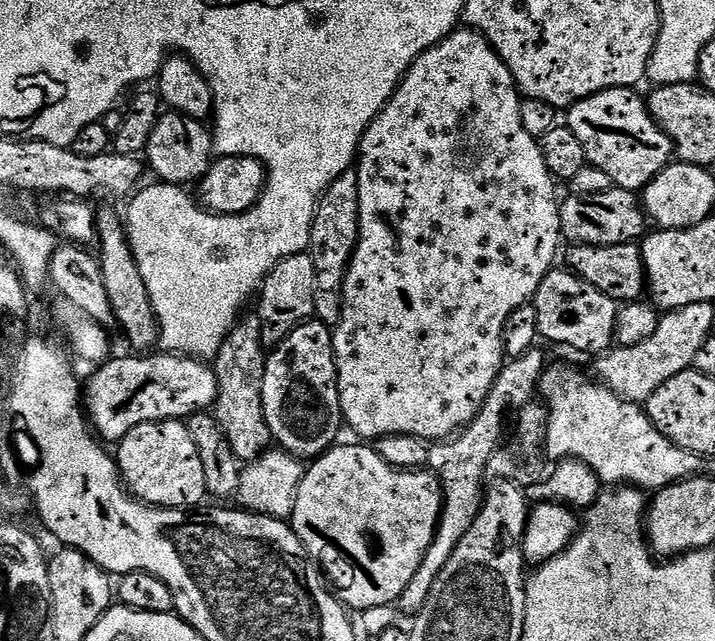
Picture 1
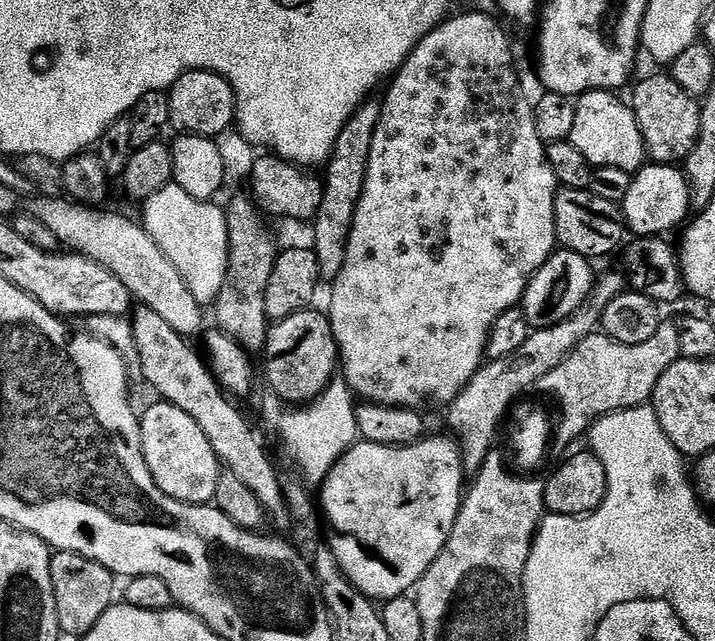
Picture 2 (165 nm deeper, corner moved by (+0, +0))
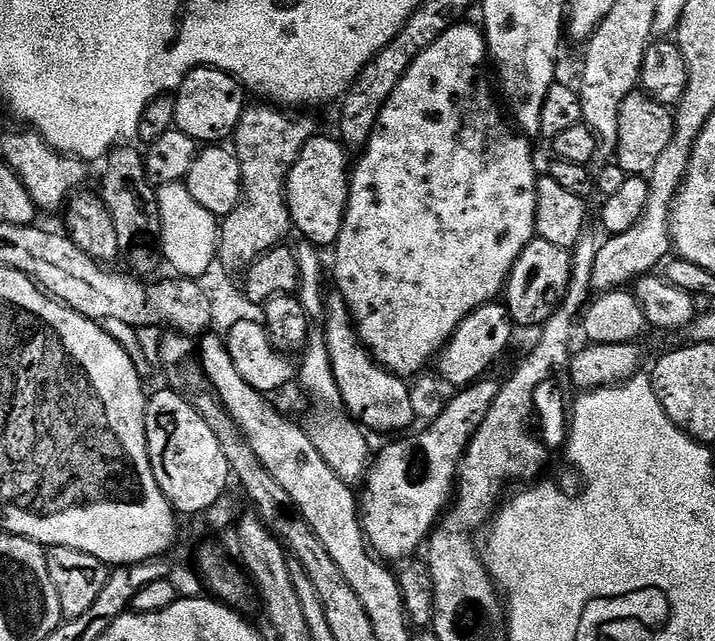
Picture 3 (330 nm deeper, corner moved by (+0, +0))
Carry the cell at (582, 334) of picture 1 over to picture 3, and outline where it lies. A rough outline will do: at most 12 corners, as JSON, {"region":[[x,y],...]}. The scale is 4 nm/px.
{"region":[[539,238],[506,281],[513,325],[543,325],[568,289],[569,249]]}

